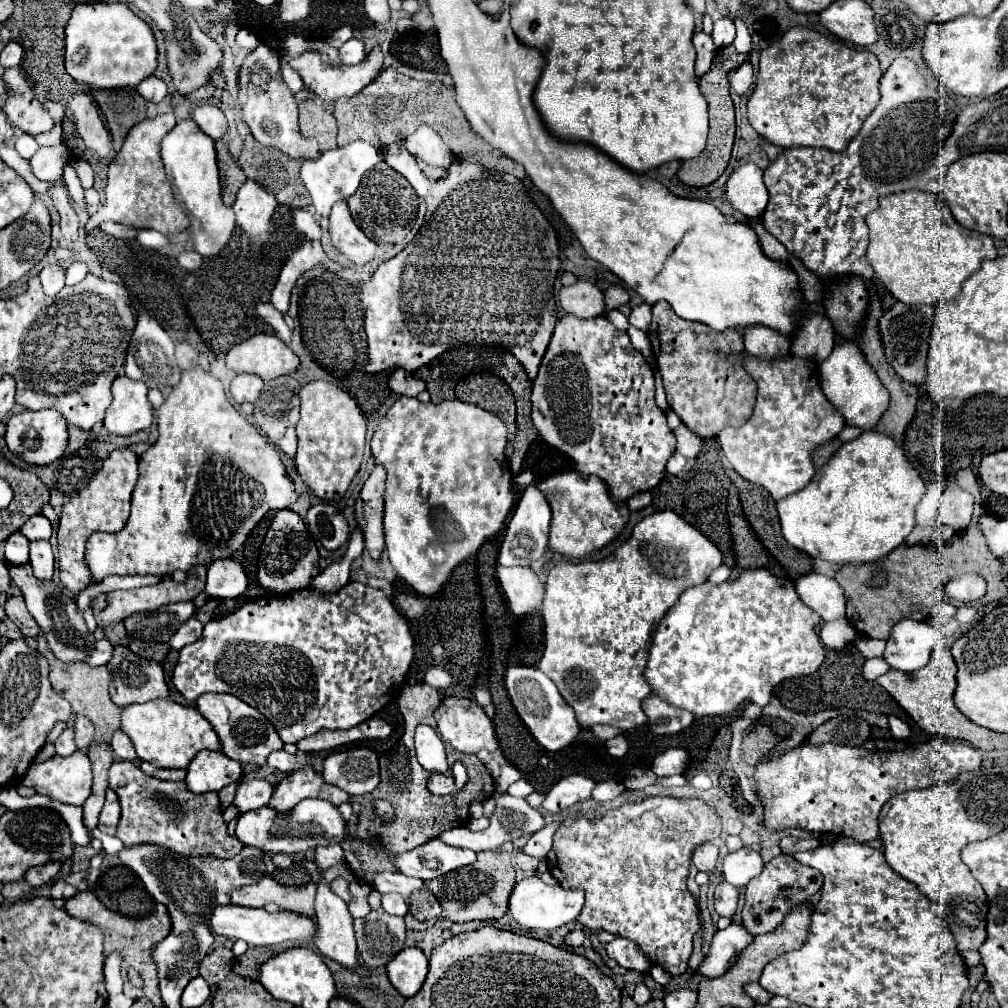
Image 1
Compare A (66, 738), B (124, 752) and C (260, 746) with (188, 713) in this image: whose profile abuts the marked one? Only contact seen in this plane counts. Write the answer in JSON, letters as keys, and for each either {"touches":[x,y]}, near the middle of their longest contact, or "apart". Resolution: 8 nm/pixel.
{"A":"apart","B":{"touches":[130,740]},"C":{"touches":[210,724]}}

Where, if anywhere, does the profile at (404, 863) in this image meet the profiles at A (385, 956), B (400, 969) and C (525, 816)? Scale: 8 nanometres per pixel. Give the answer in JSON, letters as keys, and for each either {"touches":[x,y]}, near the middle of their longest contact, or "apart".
{"A":"apart","B":"apart","C":{"touches":[455,846]}}

